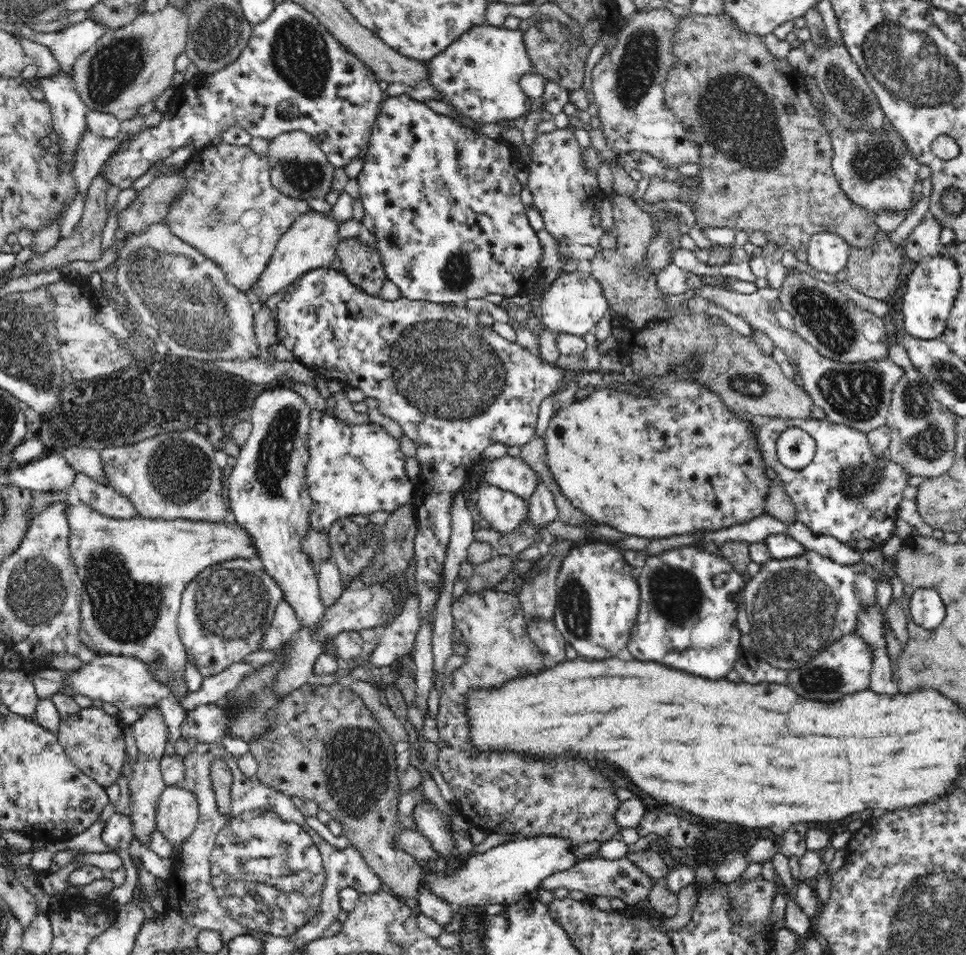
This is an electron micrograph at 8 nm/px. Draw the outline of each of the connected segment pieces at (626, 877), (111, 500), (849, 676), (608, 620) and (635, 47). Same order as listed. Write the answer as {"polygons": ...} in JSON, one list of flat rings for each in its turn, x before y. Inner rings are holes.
{"polygons":[[[587,857,564,872,548,876,548,879,545,879,537,890,556,891,559,888,565,888,568,891,582,891,593,898,598,896,619,898,627,905,633,906,640,901,647,900,648,892,654,883,655,880,650,879,625,857,618,860]],[[76,474,73,486,76,487,81,502,100,514,117,519,130,519,140,515,121,492,84,474]],[[852,633,839,638,828,648,820,651,818,656,804,664,802,668,789,671,788,682,796,694,800,694,808,700,834,702,846,694,869,689,872,660,874,660,872,647,858,633]],[[599,542,580,543,562,560,556,578,556,606,552,621,578,656,588,660,604,659,615,657,626,648,640,606,636,573,620,550]],[[640,9,628,17,629,21,616,31,618,38,614,49,603,54,592,71,593,102,598,105,601,120,599,128,606,139,607,146,618,155,628,152,637,154,648,152,666,167,676,168,682,164,700,162,698,147,691,140,687,130,682,127,682,121,674,115,674,111,666,105,664,99,664,82,668,72,676,64,672,36,676,34,678,17,668,9]]]}

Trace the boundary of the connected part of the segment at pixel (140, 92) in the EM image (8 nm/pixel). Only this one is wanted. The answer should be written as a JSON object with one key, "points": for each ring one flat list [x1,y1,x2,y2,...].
{"points":[[169,4,155,13,142,12,122,28,108,29,73,66,76,89,87,108,114,114,120,122,138,116,140,106,151,105,172,86,174,60,185,52,188,29,188,15]]}

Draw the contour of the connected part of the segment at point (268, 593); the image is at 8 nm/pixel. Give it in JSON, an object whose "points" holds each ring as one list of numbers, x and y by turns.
{"points":[[258,558,225,560,206,567,195,576,181,596,177,631,190,661,203,677,221,673,231,664,241,662,250,653,259,651,266,629,272,623,278,603,283,600,283,589,263,569]]}

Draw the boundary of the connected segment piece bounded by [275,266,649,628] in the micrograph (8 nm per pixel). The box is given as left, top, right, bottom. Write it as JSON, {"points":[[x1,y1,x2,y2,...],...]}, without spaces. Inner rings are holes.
{"points":[[332,267,316,268,316,270,309,270,305,272,299,279,296,279,290,286,286,287,284,298,277,303,278,315,275,318,277,324,277,337,279,343,285,348,288,348,294,359,302,365,305,365,312,373,317,376,324,376,326,381,338,381,344,387,358,387,366,397,374,398,378,401,378,410,381,414,392,418,398,422,402,430,412,442,414,442,416,449,416,460,420,464,420,473,415,480,415,493,411,504,414,507,417,518,417,533,414,539,414,548,416,559,416,570,414,571,414,579,416,579,416,591,420,597,420,617,421,620,430,623,433,628,434,614,436,614,437,600,440,596,440,588,444,584,444,566,445,558,447,555,447,546,451,537,451,522,452,522,452,498,462,491,464,484,470,481,475,467,480,458,483,456,484,450,494,444,494,442,503,442,507,446,522,446,526,444,534,436,536,430,537,417,541,402,558,391,562,391,568,386,575,384,581,388,586,386,593,386,595,389,613,388,613,390,629,390,636,397,646,397,649,392,646,387,638,387,634,383,628,382,624,374,616,374,616,372,580,372,576,374,572,380,564,380,566,376,566,367,561,367,558,364,550,364,546,360,542,360,541,356,531,352,517,342,508,342,506,338,496,334,494,330,488,325,481,325,478,322,477,311,468,309,466,306,457,305,456,303,444,304,428,302,426,300,408,300,407,298,400,297,396,300,384,300,382,297,374,296,364,292,361,288,352,284,348,277,340,270,337,271]]}

